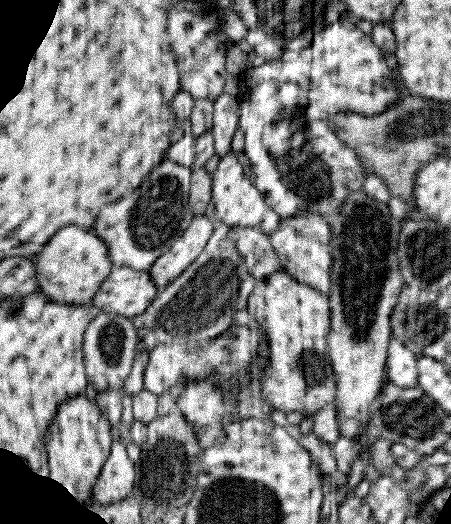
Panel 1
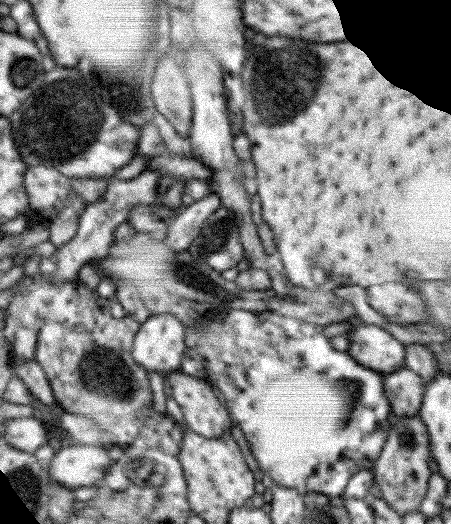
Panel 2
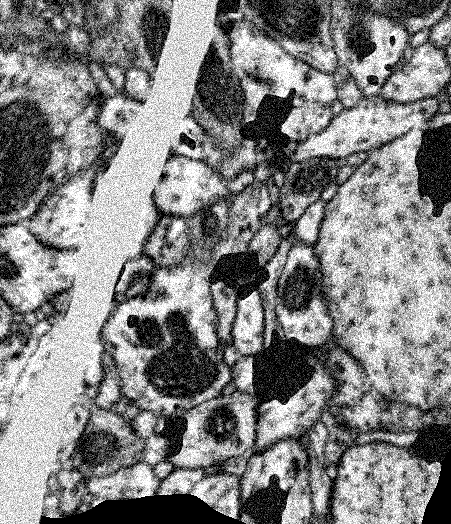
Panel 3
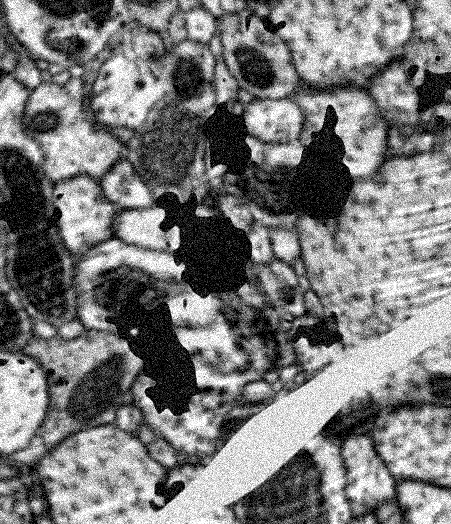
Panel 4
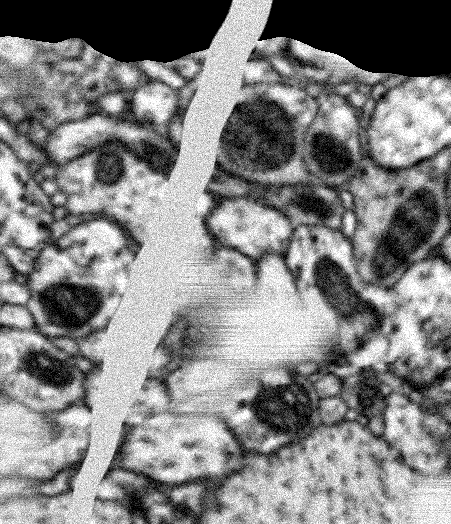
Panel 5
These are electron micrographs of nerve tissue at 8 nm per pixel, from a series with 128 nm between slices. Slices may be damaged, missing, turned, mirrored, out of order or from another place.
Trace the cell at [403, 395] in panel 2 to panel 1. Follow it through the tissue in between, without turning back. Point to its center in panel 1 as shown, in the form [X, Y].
[125, 291]

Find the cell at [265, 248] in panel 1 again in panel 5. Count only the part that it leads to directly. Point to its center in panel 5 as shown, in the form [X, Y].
[231, 269]

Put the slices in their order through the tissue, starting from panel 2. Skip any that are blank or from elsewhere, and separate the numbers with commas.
2, 3, 5, 4, 1

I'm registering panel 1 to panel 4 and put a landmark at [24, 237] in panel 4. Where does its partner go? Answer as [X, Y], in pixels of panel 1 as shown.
[368, 284]

